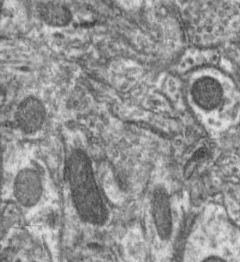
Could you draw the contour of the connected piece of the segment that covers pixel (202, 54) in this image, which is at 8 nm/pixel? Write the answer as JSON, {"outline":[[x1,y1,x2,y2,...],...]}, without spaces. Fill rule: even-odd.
{"outline":[[188,45,179,57,167,69,170,73,186,77,194,69,203,66,218,67,221,56,220,48,199,48]]}

